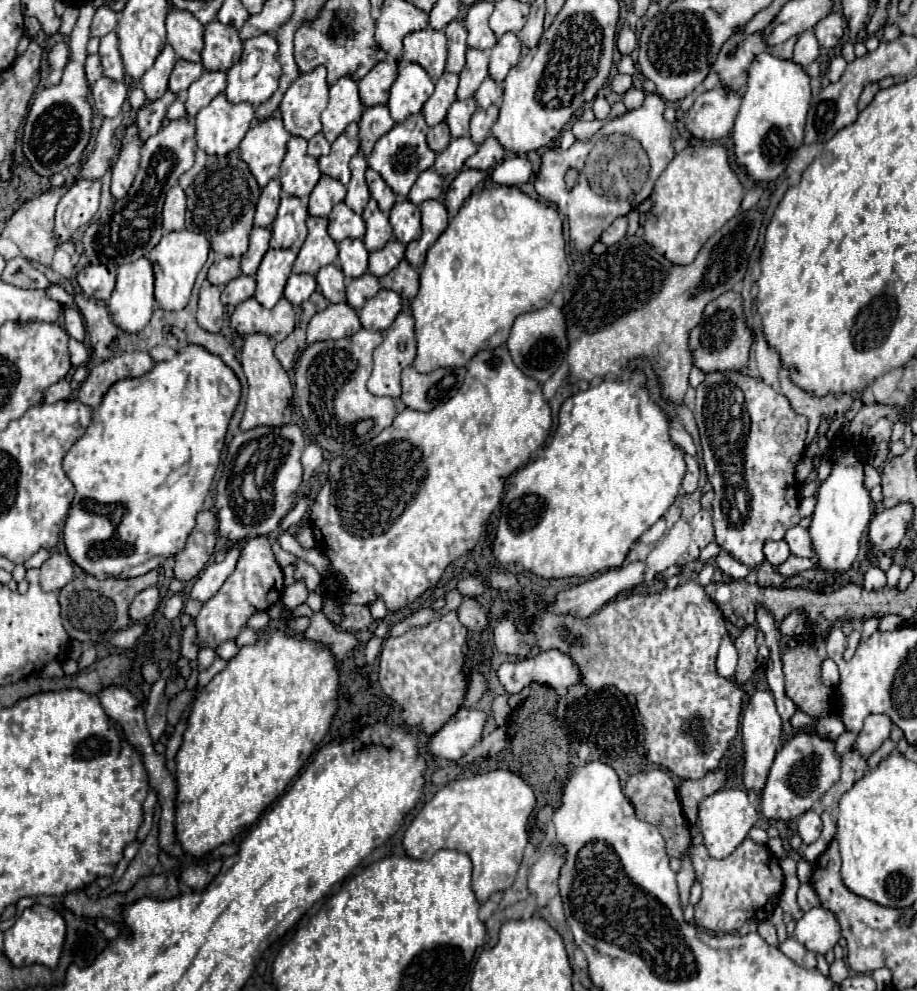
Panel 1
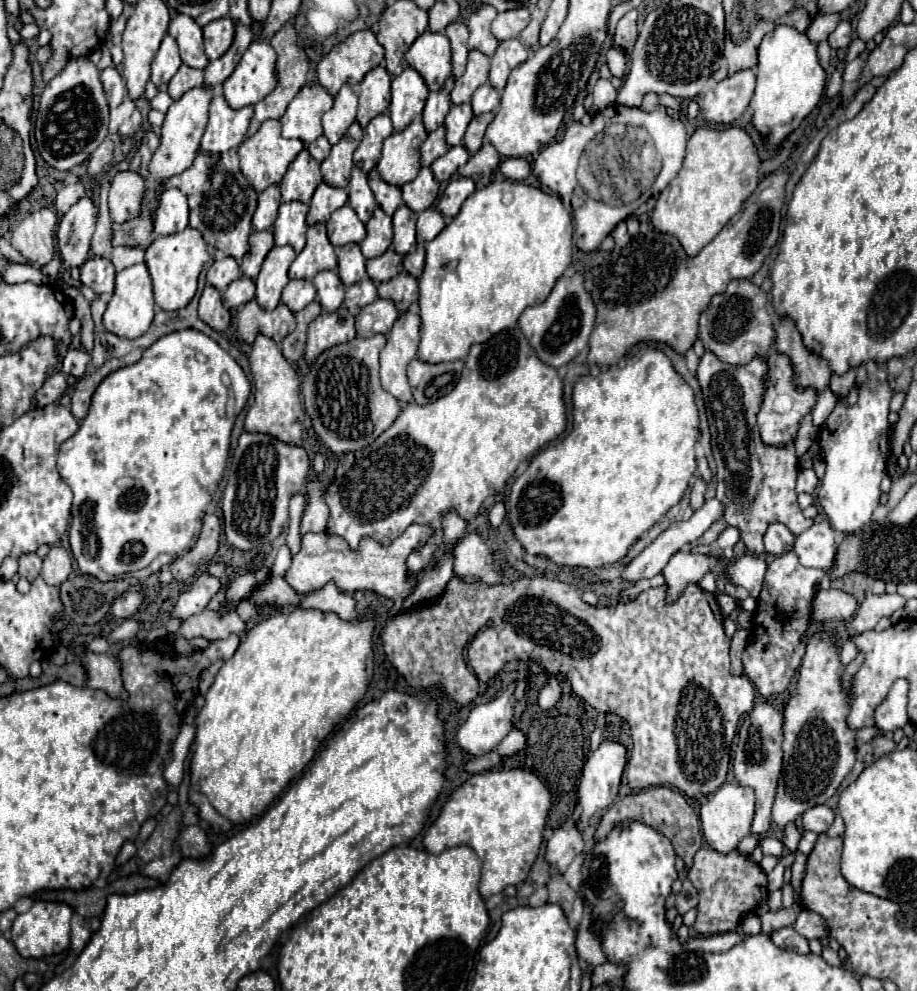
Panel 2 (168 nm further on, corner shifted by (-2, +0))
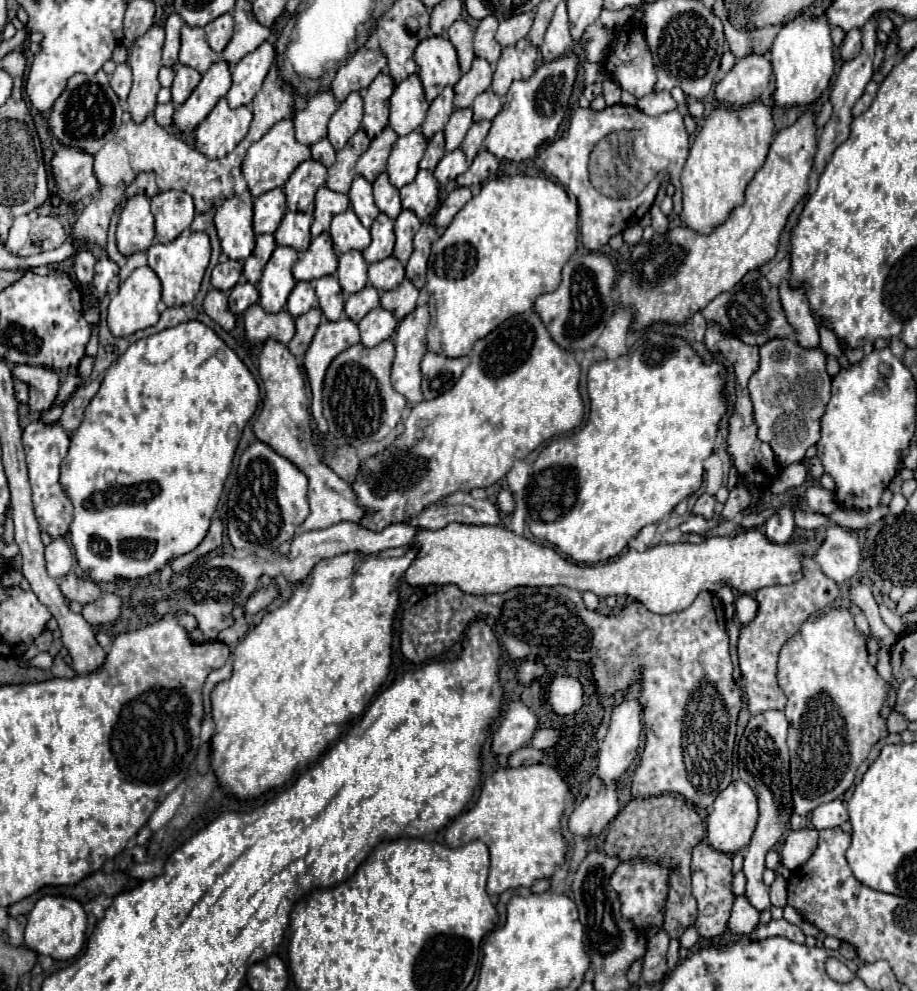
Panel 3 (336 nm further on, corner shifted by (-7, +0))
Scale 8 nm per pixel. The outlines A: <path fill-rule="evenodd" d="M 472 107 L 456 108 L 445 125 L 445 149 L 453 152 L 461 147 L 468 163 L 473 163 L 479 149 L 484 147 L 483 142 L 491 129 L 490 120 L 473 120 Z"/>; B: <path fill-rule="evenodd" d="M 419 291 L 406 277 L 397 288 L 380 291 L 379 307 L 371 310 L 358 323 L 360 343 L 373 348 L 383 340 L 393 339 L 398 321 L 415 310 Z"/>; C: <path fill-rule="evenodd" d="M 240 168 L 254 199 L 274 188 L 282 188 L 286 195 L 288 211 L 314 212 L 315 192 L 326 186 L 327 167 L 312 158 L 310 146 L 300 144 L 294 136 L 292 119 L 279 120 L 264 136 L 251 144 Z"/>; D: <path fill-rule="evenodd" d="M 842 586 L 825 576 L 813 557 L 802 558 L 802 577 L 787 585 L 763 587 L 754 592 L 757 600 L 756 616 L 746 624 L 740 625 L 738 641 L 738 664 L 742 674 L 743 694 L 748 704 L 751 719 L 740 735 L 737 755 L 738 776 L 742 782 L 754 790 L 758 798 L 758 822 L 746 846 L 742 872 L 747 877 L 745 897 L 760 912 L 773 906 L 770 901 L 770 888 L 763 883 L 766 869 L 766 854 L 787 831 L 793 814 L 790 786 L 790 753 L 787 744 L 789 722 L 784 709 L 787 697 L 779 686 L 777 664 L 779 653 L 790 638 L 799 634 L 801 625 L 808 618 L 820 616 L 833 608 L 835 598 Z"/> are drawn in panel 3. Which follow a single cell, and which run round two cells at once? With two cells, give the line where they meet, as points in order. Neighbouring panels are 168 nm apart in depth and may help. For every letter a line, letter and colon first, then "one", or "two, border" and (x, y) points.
A: two, border (473, 120), (466, 133), (460, 146)
B: two, border (380, 304), (388, 309), (398, 320)
C: two, border (311, 158), (305, 159), (290, 174), (282, 187)
D: two, border (783, 711), (781, 709), (767, 709), (751, 715)

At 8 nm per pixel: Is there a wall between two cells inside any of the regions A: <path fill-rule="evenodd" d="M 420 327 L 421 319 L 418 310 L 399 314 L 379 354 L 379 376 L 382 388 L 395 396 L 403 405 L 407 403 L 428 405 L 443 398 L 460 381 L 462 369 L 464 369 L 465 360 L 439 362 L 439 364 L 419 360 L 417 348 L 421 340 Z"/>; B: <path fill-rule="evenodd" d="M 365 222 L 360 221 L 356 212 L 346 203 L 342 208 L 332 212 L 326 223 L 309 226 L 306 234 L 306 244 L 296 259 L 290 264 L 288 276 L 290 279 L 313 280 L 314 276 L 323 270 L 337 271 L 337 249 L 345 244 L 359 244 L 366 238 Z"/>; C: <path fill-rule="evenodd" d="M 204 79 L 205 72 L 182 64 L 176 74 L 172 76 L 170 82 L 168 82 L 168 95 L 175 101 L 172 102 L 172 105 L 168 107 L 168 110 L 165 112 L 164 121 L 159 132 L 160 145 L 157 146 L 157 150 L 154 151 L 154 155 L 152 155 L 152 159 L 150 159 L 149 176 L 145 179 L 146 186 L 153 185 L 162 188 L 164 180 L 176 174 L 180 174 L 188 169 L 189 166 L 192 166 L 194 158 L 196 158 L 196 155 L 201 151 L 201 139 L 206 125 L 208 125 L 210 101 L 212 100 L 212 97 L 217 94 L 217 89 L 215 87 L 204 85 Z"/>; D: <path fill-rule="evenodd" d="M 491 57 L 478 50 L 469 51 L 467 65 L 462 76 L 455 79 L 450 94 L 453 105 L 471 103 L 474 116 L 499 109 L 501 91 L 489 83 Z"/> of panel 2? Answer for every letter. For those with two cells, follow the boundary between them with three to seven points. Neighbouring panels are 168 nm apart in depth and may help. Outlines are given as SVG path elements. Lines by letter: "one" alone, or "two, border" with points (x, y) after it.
A: two, border (416, 357), (406, 366), (406, 377), (415, 402)
B: two, border (325, 223), (327, 239), (336, 249)
C: two, border (203, 85), (188, 89), (175, 100)
D: two, border (488, 83), (483, 83), (471, 95), (471, 102)

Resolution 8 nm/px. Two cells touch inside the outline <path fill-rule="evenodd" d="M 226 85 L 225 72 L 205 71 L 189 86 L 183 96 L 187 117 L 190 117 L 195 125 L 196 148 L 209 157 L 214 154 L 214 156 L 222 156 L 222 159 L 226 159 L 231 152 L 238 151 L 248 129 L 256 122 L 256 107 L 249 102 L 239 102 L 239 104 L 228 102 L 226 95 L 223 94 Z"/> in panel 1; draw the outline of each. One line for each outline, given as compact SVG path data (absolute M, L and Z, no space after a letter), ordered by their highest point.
M203 72L183 96L187 117L194 120L199 110L208 106L212 99L225 91L226 85L225 72Z
M223 93L218 94L208 106L199 110L193 120L197 140L196 148L202 150L209 157L214 154L214 156L222 156L222 159L226 159L231 152L238 151L240 142L248 133L248 129L256 122L255 109L256 107L249 102L234 104L228 102Z

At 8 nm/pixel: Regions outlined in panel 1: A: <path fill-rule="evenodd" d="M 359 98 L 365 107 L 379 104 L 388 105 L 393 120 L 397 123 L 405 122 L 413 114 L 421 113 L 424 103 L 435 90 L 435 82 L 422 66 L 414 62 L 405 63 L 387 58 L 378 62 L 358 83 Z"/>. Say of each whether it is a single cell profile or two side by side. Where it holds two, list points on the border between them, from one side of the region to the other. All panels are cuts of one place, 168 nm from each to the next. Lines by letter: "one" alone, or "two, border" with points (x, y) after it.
A: two, border (400, 63), (397, 75), (389, 90), (387, 104)

